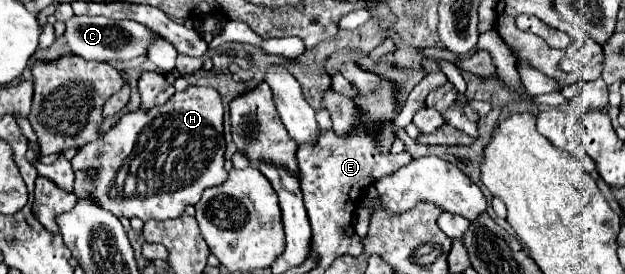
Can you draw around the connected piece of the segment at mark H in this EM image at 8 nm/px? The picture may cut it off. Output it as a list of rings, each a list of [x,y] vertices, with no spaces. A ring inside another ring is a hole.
[[[188,86],[182,92],[176,92],[166,104],[154,106],[150,110],[134,110],[128,114],[122,114],[118,122],[108,130],[102,132],[98,140],[90,142],[88,146],[82,146],[78,154],[72,158],[72,170],[76,174],[74,180],[74,194],[78,198],[84,198],[92,192],[98,206],[104,210],[110,210],[118,218],[140,218],[140,220],[170,220],[184,214],[188,204],[196,204],[202,196],[202,192],[210,186],[218,186],[222,180],[226,180],[224,170],[224,134],[222,134],[222,116],[224,106],[220,100],[220,94],[214,88],[200,88],[200,86]],[[94,168],[96,178],[90,186],[88,170]],[[122,168],[128,168],[128,176],[124,184],[118,184],[118,172]]]

